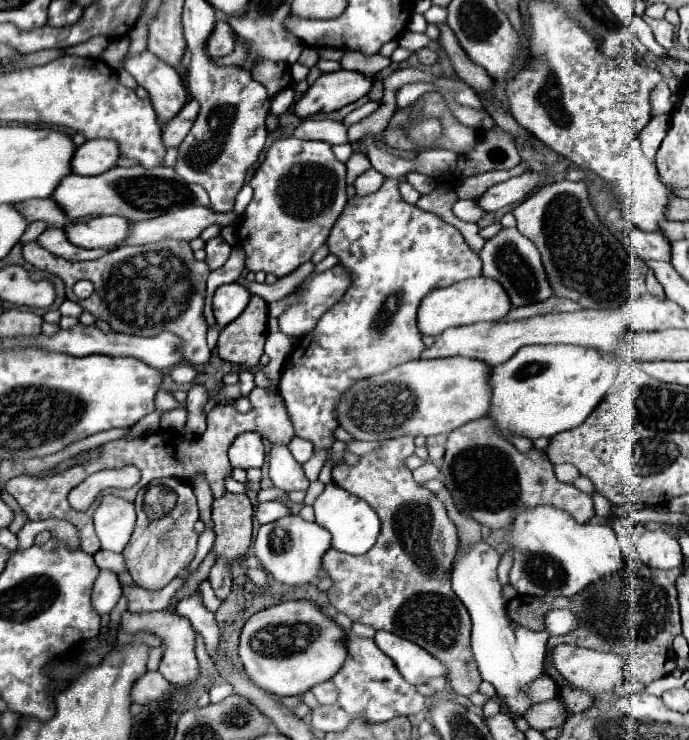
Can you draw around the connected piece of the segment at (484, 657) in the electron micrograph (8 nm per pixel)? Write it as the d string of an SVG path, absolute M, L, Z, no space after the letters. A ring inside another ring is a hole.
M479 541L467 555L463 555L453 567L453 591L467 607L473 633L471 633L471 649L481 671L483 681L489 681L507 709L517 715L525 715L531 707L529 697L525 695L525 685L535 677L543 675L543 659L545 659L545 643L547 635L529 631L525 627L517 627L517 623L507 619L505 613L505 599L501 597L501 583L497 579L497 565L499 565L499 551Z

